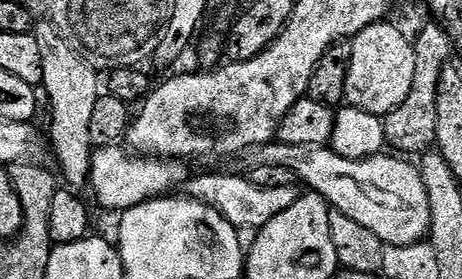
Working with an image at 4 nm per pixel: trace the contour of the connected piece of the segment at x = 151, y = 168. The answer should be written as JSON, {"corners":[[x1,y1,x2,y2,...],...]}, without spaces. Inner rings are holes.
{"corners":[[109,145,98,148,94,152,89,183,99,192,99,201,105,208,122,211,170,194,172,191,178,190,175,189,178,185,179,188,186,186,189,180,187,165,188,162,183,159,136,155,119,145]]}

